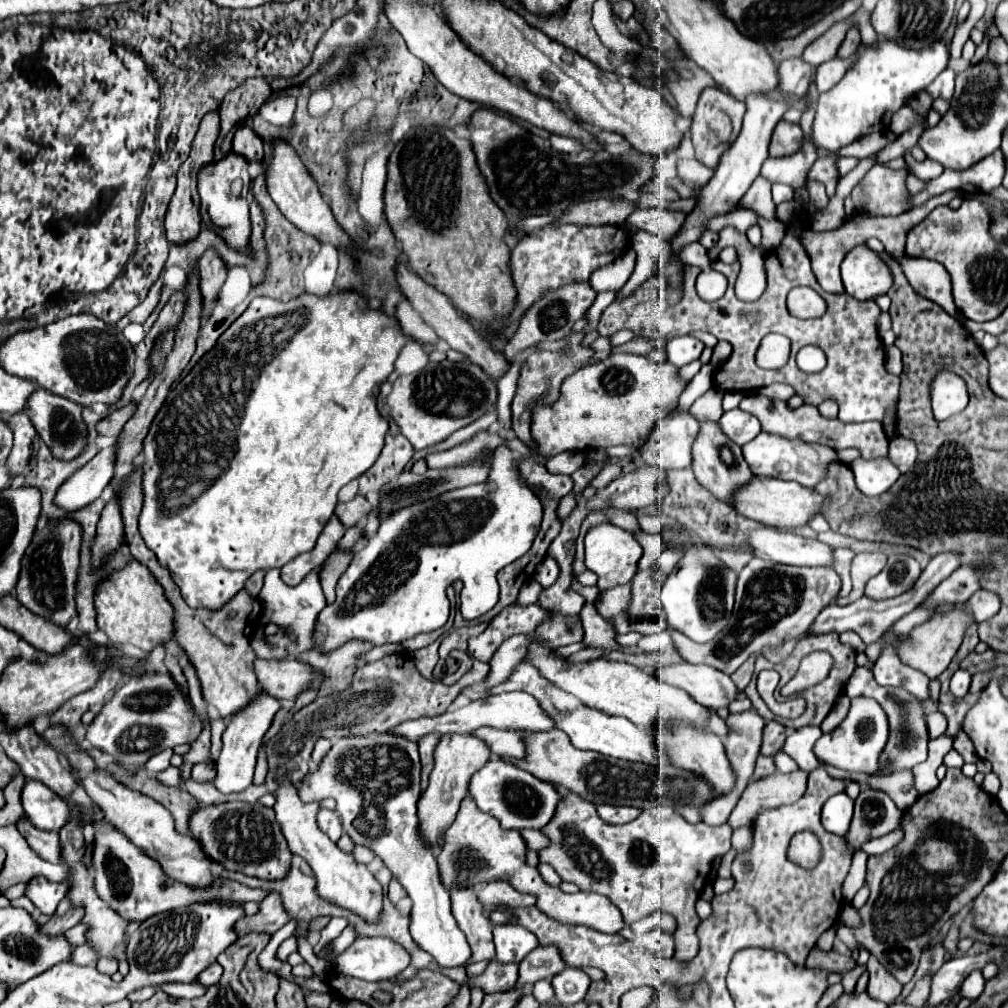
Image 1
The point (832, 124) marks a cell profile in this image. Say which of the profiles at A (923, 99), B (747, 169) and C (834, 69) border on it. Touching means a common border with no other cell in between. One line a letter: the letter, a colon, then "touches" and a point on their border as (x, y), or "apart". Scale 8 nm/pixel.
A: touches (914, 95)
B: touches (762, 164)
C: touches (842, 75)

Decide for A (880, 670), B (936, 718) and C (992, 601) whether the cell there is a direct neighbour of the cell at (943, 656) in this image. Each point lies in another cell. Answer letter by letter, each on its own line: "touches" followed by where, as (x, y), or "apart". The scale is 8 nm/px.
A: touches (909, 665)
B: apart
C: touches (970, 614)

